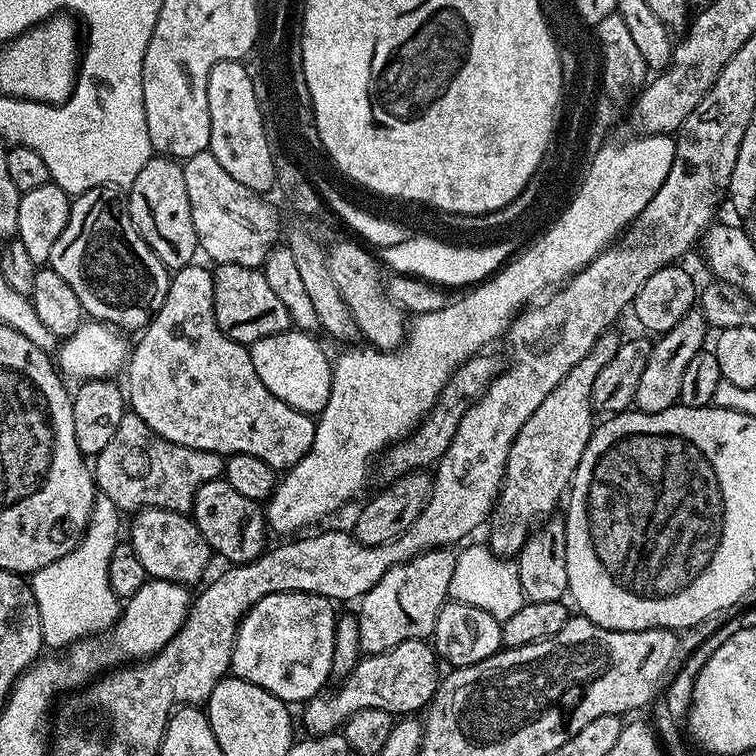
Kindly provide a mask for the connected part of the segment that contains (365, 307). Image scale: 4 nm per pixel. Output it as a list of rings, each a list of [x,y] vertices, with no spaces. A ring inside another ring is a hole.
[[[340,240],[337,244],[327,245],[330,275],[334,277],[334,283],[338,285],[338,294],[346,302],[354,318],[359,335],[361,337],[364,335],[368,339],[365,341],[371,347],[391,352],[393,348],[400,347],[404,342],[405,313],[393,304],[387,292],[384,291],[384,280],[382,275],[380,276],[380,268],[376,265],[375,258],[368,253],[371,251],[363,243],[352,240]]]

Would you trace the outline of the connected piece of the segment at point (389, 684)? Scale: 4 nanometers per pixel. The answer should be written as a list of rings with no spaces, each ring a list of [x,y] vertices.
[[[427,639],[407,640],[385,652],[361,658],[349,676],[341,679],[337,692],[325,690],[303,705],[304,724],[312,736],[331,736],[358,710],[373,708],[393,714],[416,714],[432,703],[442,679],[436,649]]]

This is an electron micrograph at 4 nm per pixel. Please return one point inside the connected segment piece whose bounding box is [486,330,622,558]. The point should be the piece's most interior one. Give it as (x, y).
(543, 458)

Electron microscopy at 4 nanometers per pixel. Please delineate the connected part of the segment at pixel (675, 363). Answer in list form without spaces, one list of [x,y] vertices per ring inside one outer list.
[[[693,310],[680,319],[678,326],[663,333],[653,343],[650,362],[646,362],[646,370],[642,370],[642,378],[638,381],[634,404],[639,411],[661,412],[677,407],[686,366],[693,361],[696,354],[706,348],[704,339],[707,338],[708,332],[710,333],[710,325],[704,321],[703,314],[699,310]]]

